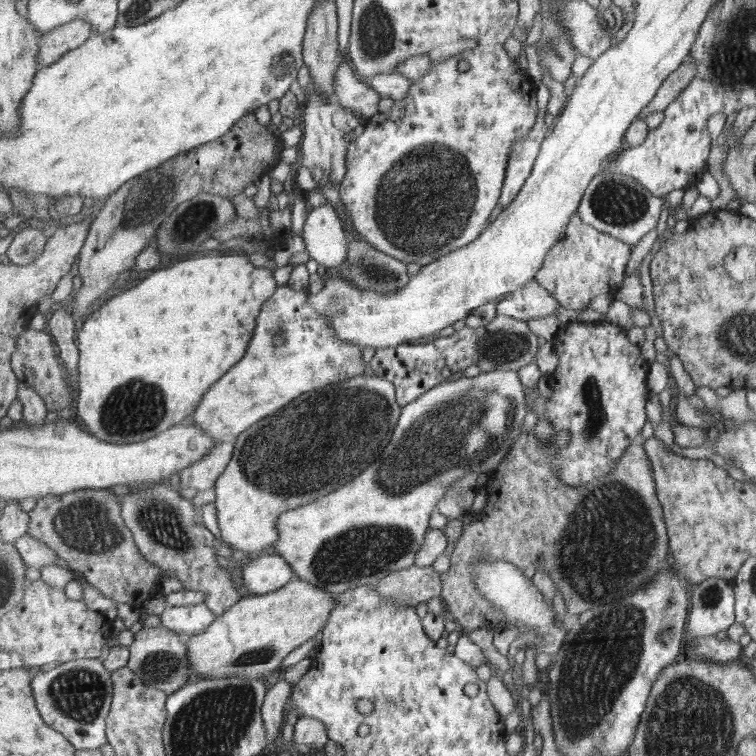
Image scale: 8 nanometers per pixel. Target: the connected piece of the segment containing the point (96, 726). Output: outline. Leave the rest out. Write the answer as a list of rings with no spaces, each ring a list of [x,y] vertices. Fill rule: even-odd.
[[[82,659],[61,663],[53,670],[35,673],[32,681],[34,697],[38,702],[38,709],[42,720],[67,737],[67,740],[77,749],[98,749],[108,742],[106,734],[107,718],[110,716],[114,704],[114,679],[112,671],[104,666],[103,659]]]

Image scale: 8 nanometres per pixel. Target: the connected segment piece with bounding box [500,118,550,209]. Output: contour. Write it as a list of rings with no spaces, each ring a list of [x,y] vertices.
[[[539,118],[531,133],[518,142],[514,142],[511,160],[506,168],[506,181],[504,182],[500,204],[503,208],[509,207],[517,198],[519,191],[527,183],[532,174],[535,161],[539,156],[544,139],[550,134],[546,118]]]

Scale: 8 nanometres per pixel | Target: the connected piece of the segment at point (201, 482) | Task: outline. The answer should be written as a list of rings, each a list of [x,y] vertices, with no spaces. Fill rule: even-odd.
[[[219,442],[213,450],[209,450],[209,454],[205,458],[201,458],[193,466],[182,470],[179,474],[182,493],[186,495],[183,491],[184,488],[192,493],[193,491],[209,490],[209,488],[215,487],[217,479],[233,459],[233,451],[235,451],[235,443]]]

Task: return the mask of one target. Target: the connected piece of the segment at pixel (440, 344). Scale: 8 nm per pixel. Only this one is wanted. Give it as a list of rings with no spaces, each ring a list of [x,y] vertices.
[[[498,315],[489,325],[481,328],[465,328],[455,331],[450,337],[437,337],[430,343],[403,343],[398,347],[378,348],[374,350],[374,355],[369,361],[371,374],[391,381],[395,386],[395,400],[399,402],[399,407],[403,408],[417,400],[426,391],[430,390],[445,378],[453,376],[454,371],[463,371],[473,364],[480,368],[480,373],[491,372],[491,370],[515,370],[518,371],[524,366],[530,365],[537,358],[539,350],[539,336],[535,331],[529,330],[527,322],[522,319]]]

